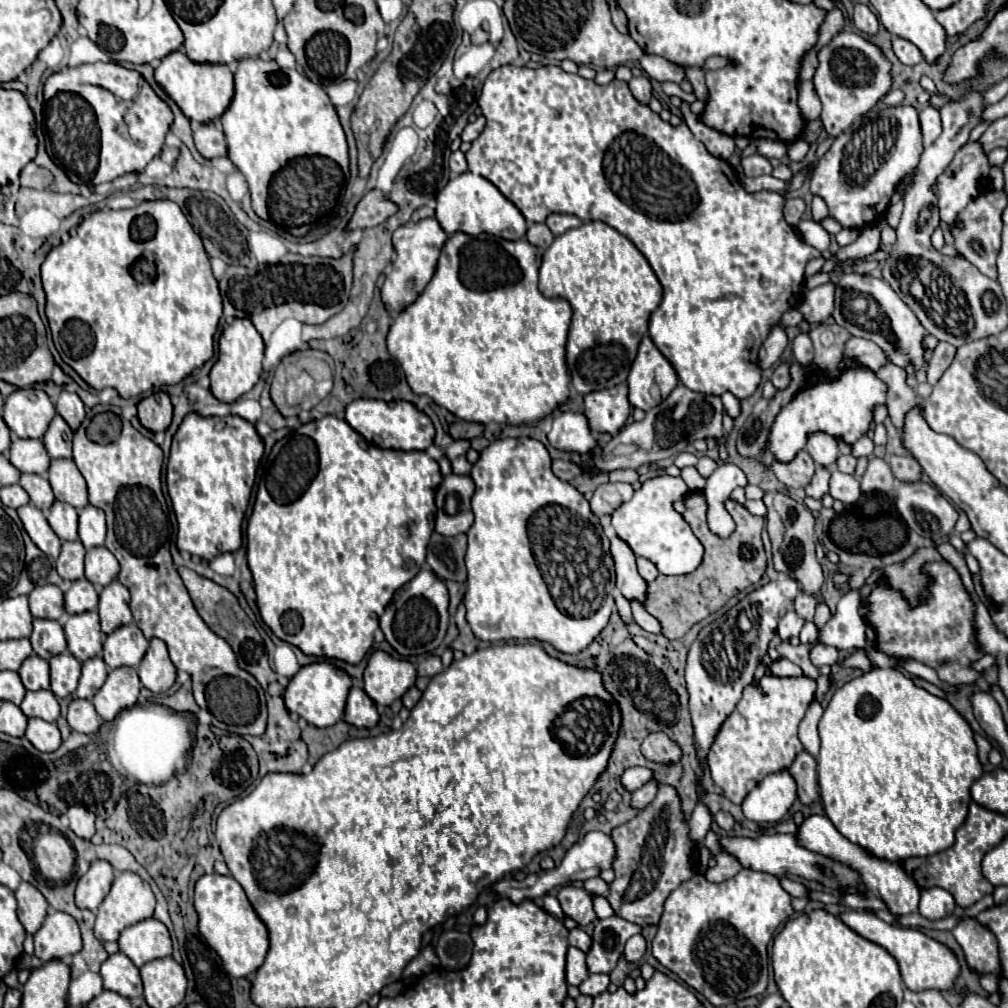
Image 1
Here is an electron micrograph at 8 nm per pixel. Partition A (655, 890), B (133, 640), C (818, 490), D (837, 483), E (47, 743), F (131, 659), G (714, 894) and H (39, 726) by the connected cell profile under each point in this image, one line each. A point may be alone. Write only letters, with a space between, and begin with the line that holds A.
A
B F
C
D
E H
G

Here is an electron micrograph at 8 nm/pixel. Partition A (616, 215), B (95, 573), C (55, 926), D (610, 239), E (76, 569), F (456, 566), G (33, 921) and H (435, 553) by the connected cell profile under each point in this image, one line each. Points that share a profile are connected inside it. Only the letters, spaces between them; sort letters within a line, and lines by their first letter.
A
B
C
D
E
F H
G

